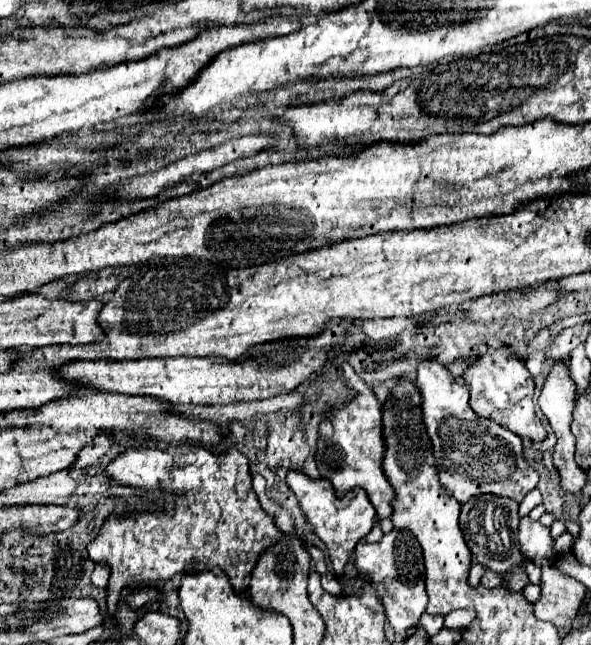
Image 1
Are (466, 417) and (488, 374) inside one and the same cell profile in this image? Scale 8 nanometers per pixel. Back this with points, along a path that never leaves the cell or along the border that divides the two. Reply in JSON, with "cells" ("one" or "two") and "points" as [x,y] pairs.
{"cells":"two","points":[[466,384],[470,389],[470,406],[478,416],[497,422],[500,426],[511,430],[522,439]]}

